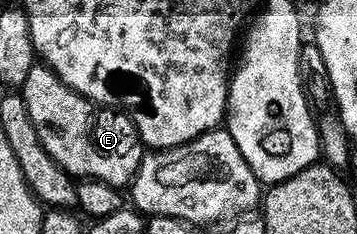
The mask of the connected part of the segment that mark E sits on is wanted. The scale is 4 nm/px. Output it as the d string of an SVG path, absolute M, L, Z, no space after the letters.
M42 64L29 68L29 76L25 76L21 93L25 100L25 108L29 111L29 120L33 120L33 128L37 128L41 144L45 144L45 152L49 152L49 156L53 156L53 160L57 160L57 164L61 164L61 168L65 168L65 172L72 178L95 179L105 185L123 188L135 177L145 147L140 142L135 123L128 114L96 106L85 96L73 92L73 88L66 86L48 66Z

